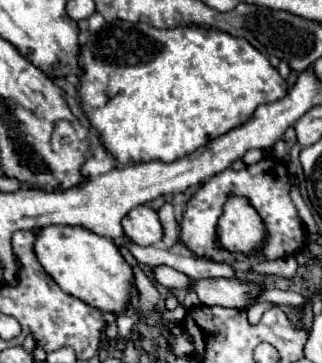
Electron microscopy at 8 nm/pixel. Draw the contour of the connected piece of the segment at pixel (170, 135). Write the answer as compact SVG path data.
M113 20L113 22L105 24L99 32L89 34L89 38L81 44L77 60L79 60L79 68L81 68L81 76L79 76L79 112L87 118L89 126L93 126L99 132L101 146L119 164L127 164L129 160L133 160L133 162L159 160L159 162L165 162L165 164L175 162L175 160L191 154L193 150L205 146L207 140L215 140L215 138L227 134L229 130L241 126L255 112L255 108L259 104L275 102L275 100L279 100L279 98L283 98L287 94L285 80L269 64L269 60L261 52L257 52L247 40L237 40L235 36L229 36L227 32L221 32L221 30L215 30L215 28L205 28L205 26L183 26L183 28L161 30L161 28L153 28L149 24L133 24L133 22Z

